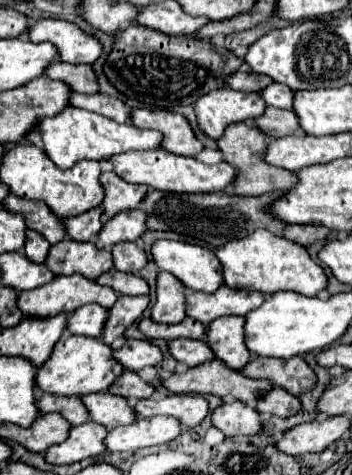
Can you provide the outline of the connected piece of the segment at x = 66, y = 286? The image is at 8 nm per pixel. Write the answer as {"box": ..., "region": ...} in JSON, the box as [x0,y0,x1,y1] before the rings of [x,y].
{"box":[17,274,117,318],"region":[[[71,274],[71,276],[55,276],[53,282],[37,288],[37,290],[29,290],[25,294],[17,294],[17,306],[23,312],[23,318],[49,318],[49,316],[57,316],[57,314],[71,314],[73,310],[85,306],[85,304],[99,304],[103,308],[113,306],[113,302],[117,300],[115,290],[109,290],[107,286],[97,286],[97,282],[87,280],[81,274]]]}

